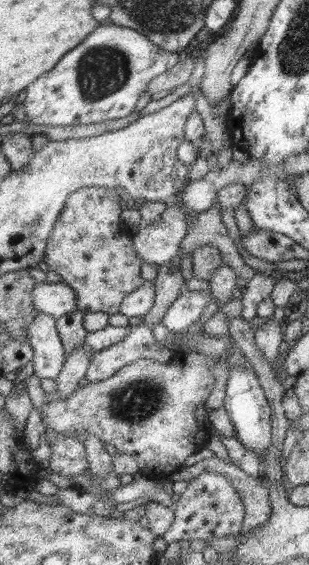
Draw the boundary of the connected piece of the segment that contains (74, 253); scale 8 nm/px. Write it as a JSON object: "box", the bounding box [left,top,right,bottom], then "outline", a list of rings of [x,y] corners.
{"box":[43,188,147,314],"outline":[[[80,188],[69,195],[47,238],[43,261],[75,290],[76,310],[80,312],[116,314],[124,298],[147,283],[141,275],[143,260],[135,251],[132,233],[122,222],[121,212],[118,196],[108,188]]]}

